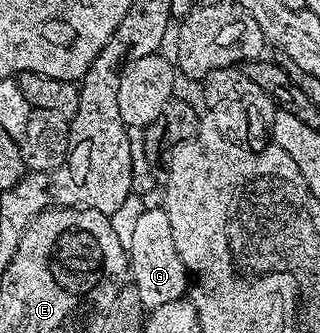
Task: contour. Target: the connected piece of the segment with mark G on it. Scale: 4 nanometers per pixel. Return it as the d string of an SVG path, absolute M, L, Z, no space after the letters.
M165 208L146 209L134 221L128 237L128 273L136 291L140 291L140 303L143 310L164 307L164 303L172 303L176 299L186 297L188 293L188 274L180 259L180 251L176 251L176 243L172 240L172 223L168 223Z

